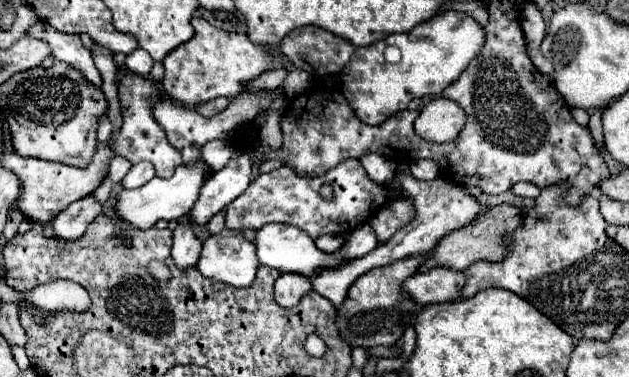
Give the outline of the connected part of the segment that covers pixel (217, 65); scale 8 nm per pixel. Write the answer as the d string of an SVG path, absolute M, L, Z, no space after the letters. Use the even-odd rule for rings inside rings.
M194 16L192 26L196 30L194 36L164 58L166 76L162 80L162 86L164 94L170 96L174 102L200 106L208 100L214 100L216 96L234 98L244 90L244 84L252 82L262 72L272 68L274 56L270 54L270 50L266 46L250 42L246 34L220 30L202 16Z

